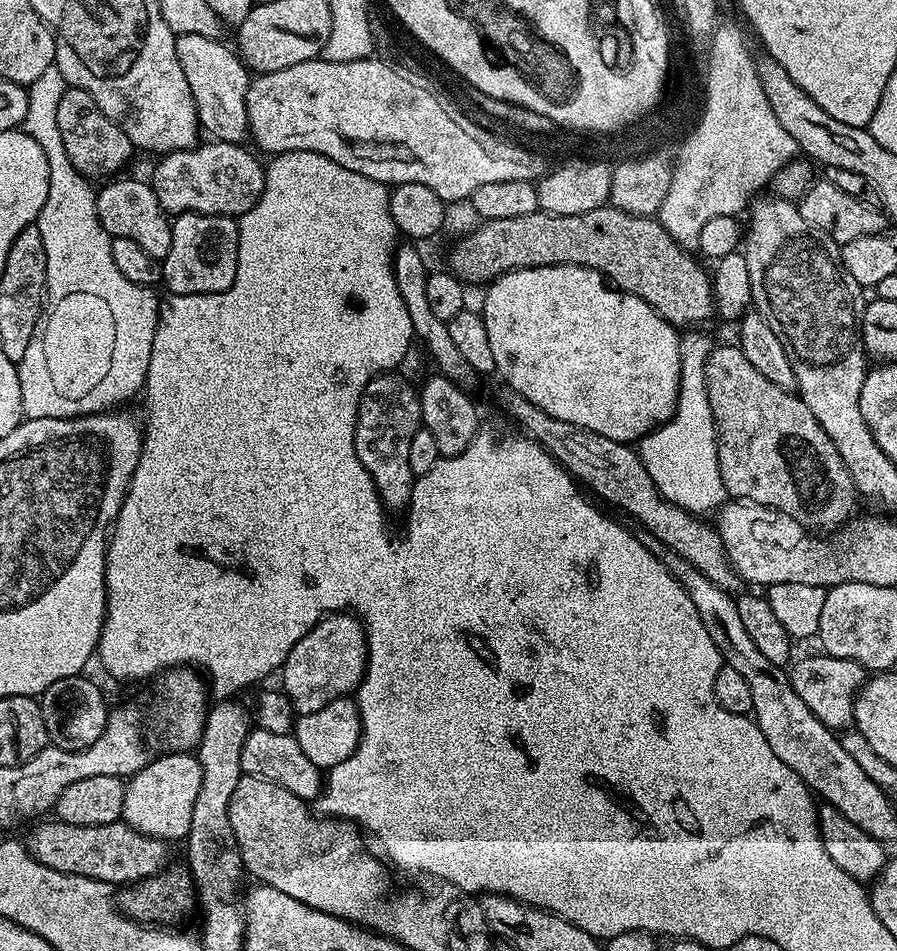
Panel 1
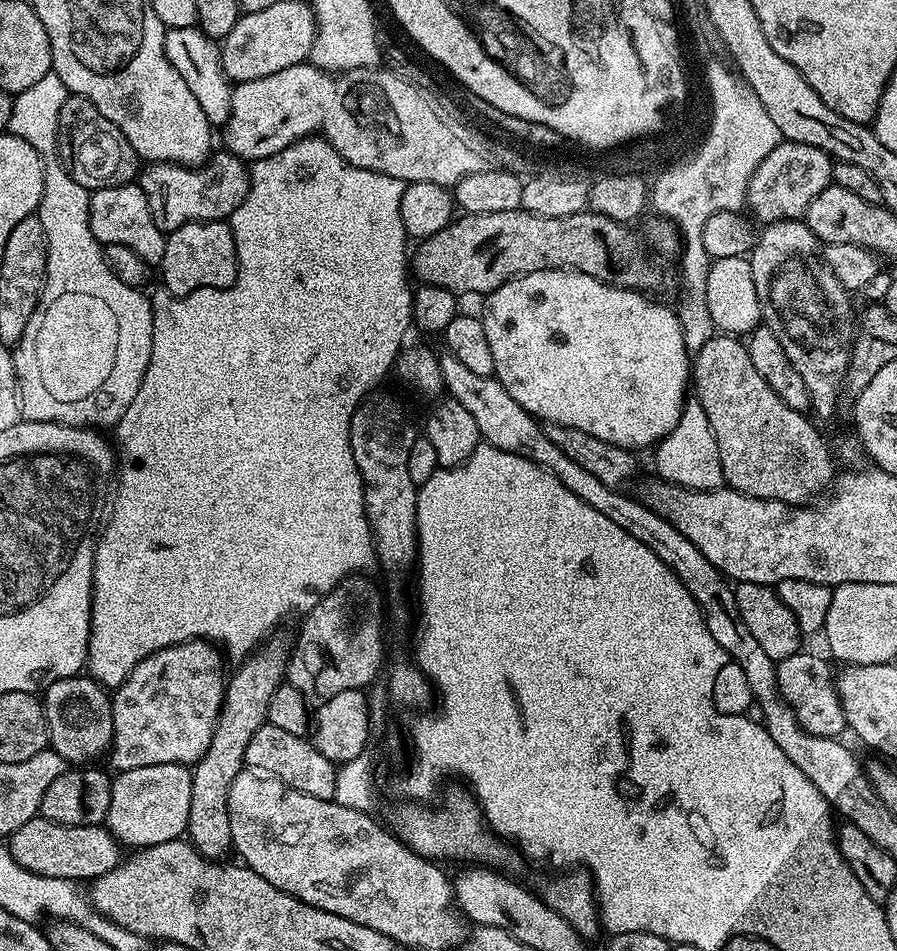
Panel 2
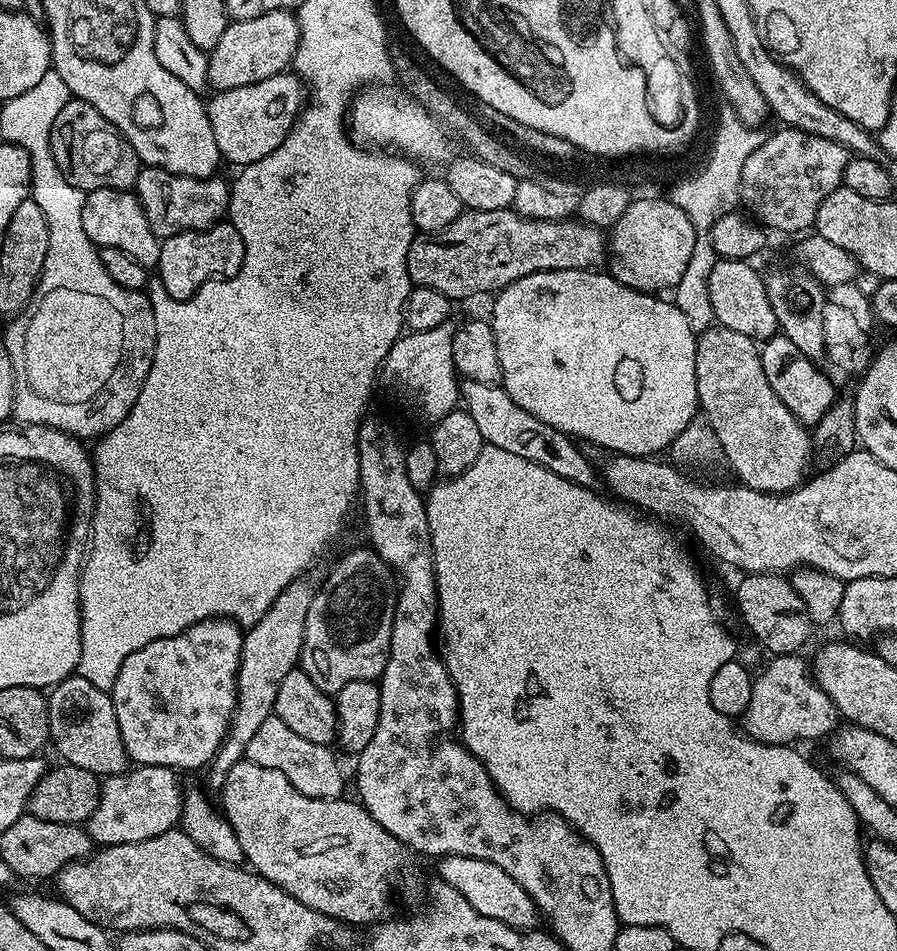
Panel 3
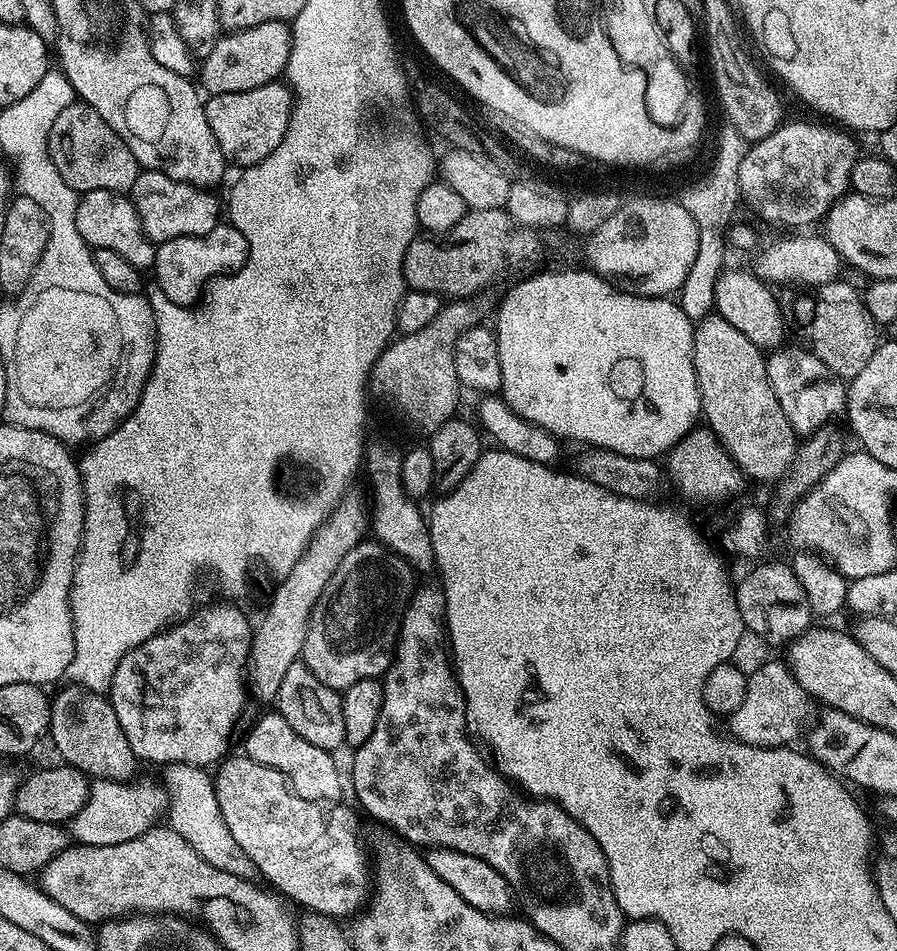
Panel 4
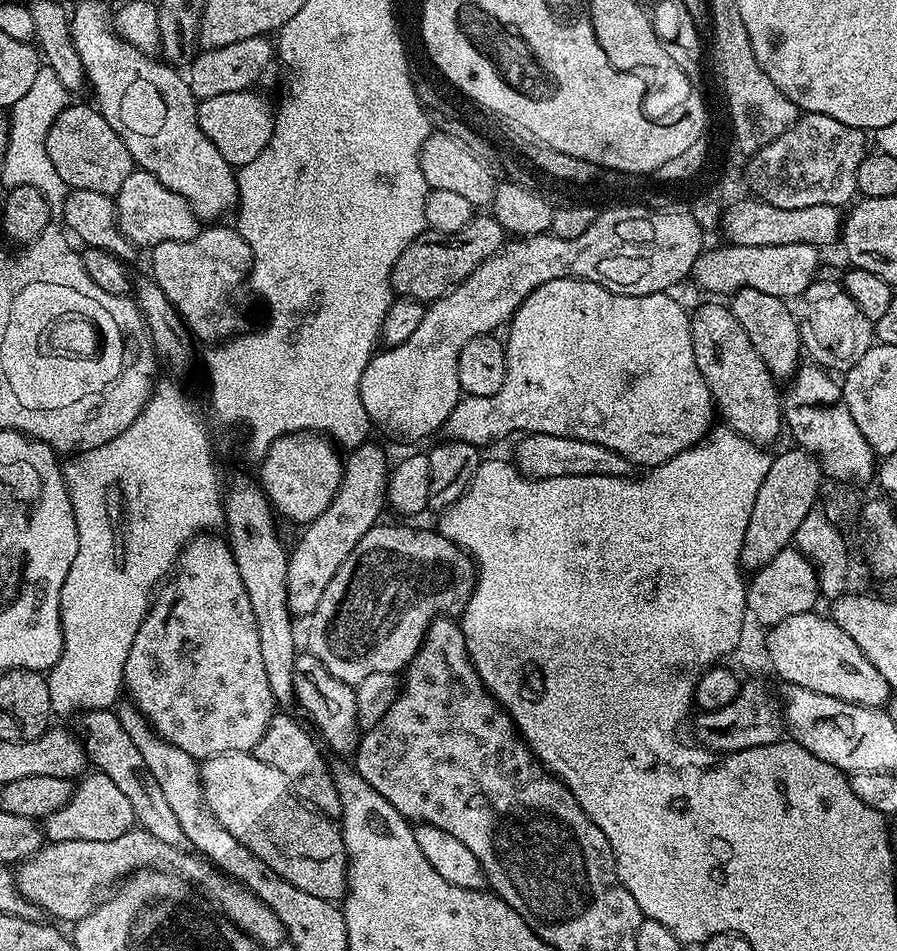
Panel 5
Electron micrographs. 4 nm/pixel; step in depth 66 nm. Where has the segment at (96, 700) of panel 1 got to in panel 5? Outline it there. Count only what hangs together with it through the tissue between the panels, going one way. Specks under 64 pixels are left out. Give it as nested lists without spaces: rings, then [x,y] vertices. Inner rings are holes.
[[[90,708],[81,711],[78,719],[78,736],[83,743],[87,763],[95,771],[106,774],[106,778],[110,778],[110,782],[114,782],[114,786],[118,786],[118,790],[122,790],[122,794],[130,798],[130,806],[136,815],[136,824],[154,834],[154,838],[166,842],[168,846],[184,848],[188,844],[186,834],[182,834],[182,826],[178,826],[178,818],[166,803],[158,782],[154,782],[150,770],[146,770],[146,761],[143,760],[138,746],[134,746],[130,734],[122,730],[119,715],[106,708]]]

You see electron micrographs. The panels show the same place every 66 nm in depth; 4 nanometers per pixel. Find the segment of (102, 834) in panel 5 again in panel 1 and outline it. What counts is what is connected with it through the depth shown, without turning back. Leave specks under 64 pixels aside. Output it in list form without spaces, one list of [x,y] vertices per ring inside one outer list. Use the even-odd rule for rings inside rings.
[[[168,752],[149,759],[142,770],[133,774],[124,785],[121,817],[123,823],[147,836],[165,842],[183,841],[190,830],[194,801],[202,784],[202,766],[192,752]]]

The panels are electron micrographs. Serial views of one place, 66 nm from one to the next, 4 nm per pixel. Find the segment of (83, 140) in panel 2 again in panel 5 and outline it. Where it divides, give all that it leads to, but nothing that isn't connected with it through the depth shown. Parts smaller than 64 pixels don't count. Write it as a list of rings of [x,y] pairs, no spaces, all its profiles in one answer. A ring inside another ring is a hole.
[[[69,103],[62,114],[54,118],[50,134],[46,135],[46,153],[70,190],[94,190],[98,194],[115,197],[116,192],[122,190],[122,182],[130,178],[134,161],[114,126],[106,122],[99,108],[88,104]]]

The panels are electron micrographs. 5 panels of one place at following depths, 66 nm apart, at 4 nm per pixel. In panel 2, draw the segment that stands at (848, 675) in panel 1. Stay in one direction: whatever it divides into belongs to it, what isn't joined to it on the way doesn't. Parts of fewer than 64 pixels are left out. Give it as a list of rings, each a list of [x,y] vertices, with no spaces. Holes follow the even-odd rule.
[[[807,650],[790,654],[790,658],[777,663],[776,681],[780,687],[781,698],[794,710],[798,722],[804,729],[810,734],[840,738],[843,737],[843,732],[846,732],[848,723],[836,689],[836,676],[834,668],[833,672],[831,668],[833,665],[827,659],[825,660]]]

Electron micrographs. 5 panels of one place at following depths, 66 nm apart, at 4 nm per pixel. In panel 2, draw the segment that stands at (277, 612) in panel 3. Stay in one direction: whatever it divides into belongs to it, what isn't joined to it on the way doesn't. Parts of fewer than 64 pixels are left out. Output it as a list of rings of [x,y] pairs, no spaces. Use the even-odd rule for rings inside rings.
[[[276,638],[269,639],[267,643],[249,654],[239,665],[236,673],[231,673],[224,690],[224,701],[220,707],[220,713],[216,719],[216,725],[210,738],[210,746],[206,746],[206,754],[192,768],[192,785],[190,786],[190,818],[188,819],[187,839],[200,851],[207,860],[223,861],[227,852],[233,851],[232,835],[230,834],[230,814],[228,813],[228,799],[230,798],[230,786],[234,778],[243,772],[246,765],[246,746],[250,746],[250,738],[254,738],[254,733],[260,729],[268,719],[268,707],[270,698],[280,685],[285,683],[288,671],[288,658],[290,652],[287,647],[276,641]]]

